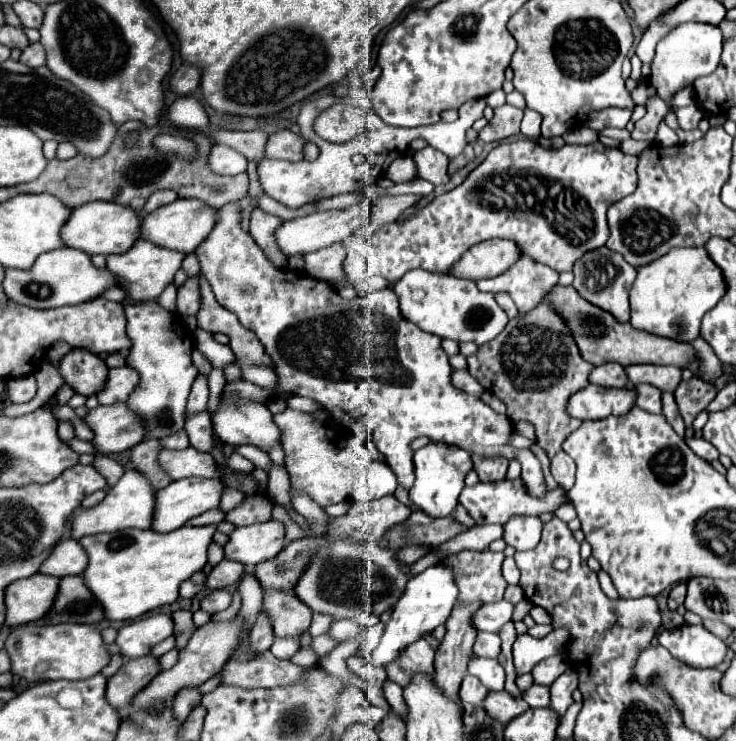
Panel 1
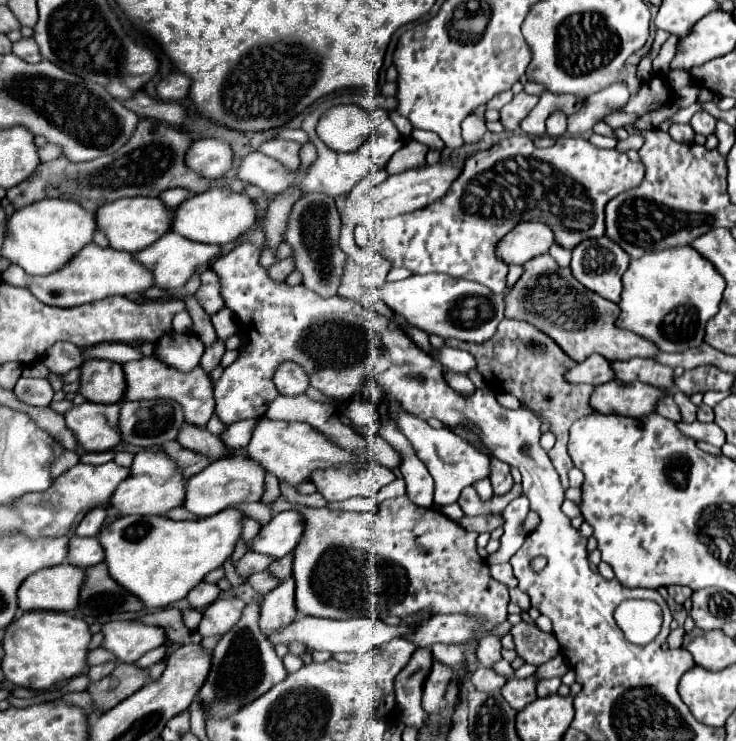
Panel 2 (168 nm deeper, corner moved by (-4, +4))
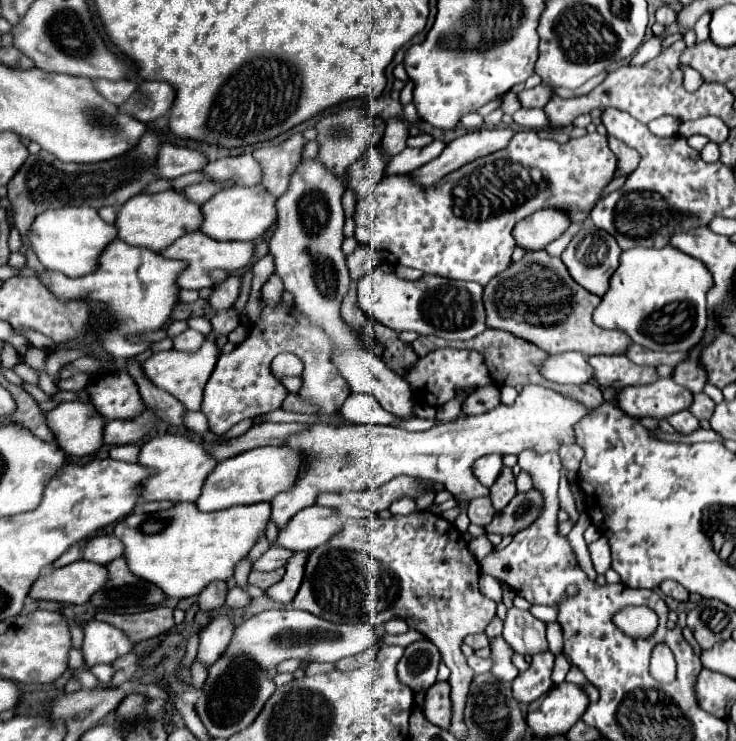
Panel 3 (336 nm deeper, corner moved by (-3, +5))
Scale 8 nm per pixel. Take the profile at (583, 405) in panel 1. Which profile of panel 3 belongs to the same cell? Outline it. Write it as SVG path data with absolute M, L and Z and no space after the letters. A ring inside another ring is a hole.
M659 379L643 387L625 387L619 397L619 407L629 417L665 419L673 413L685 411L693 403L693 393L675 381Z

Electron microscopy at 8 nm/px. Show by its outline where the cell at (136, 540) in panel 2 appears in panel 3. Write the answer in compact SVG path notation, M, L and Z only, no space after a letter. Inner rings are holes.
M175 503L167 511L157 513L131 513L123 521L115 525L115 535L125 545L125 559L129 569L145 579L161 587L167 597L195 597L199 595L211 581L227 581L233 577L235 565L247 557L251 547L265 535L267 523L271 517L271 503L253 503L253 505L237 505L223 511L203 513L195 503Z

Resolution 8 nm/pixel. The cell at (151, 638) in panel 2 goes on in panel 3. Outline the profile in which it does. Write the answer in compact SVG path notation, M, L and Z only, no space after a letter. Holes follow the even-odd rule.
M89 621L83 627L83 633L85 633L85 637L83 637L81 653L83 653L83 659L85 659L87 667L99 665L99 663L113 663L117 657L133 651L133 643L113 625L107 625L107 623L101 623L101 621Z

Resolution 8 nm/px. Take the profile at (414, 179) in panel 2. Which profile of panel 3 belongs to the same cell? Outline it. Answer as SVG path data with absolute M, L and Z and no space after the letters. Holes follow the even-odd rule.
M511 127L469 131L461 137L457 137L455 141L451 141L437 159L429 161L421 169L415 169L413 175L417 175L415 179L421 181L423 187L429 187L429 185L437 183L441 177L445 177L447 173L459 169L461 165L465 165L473 159L479 159L479 157L485 157L499 149L505 149L505 145L509 145L509 141L513 139L515 133L517 131Z

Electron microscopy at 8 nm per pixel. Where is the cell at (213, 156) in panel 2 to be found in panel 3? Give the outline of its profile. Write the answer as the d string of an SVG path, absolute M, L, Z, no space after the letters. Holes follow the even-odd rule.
M163 143L157 157L157 175L159 179L175 179L191 171L201 171L205 165L207 165L207 157L203 153L195 149Z

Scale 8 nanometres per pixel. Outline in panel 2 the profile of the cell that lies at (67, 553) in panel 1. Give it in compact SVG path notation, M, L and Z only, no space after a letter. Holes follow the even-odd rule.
M80 536L70 538L66 556L68 564L74 564L78 568L90 568L102 560L104 560L104 550L96 538L80 538Z

